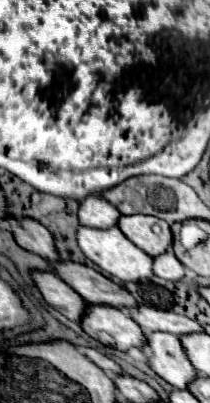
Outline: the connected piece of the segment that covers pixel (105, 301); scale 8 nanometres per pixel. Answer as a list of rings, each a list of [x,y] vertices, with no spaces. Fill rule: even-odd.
[[[71,261],[53,263],[51,267],[55,267],[59,277],[65,283],[69,283],[77,293],[87,297],[87,301],[91,301],[93,305],[107,305],[107,307],[115,307],[115,309],[133,309],[133,307],[141,305],[121,285],[113,283],[103,273],[99,273],[91,267],[71,263]]]

